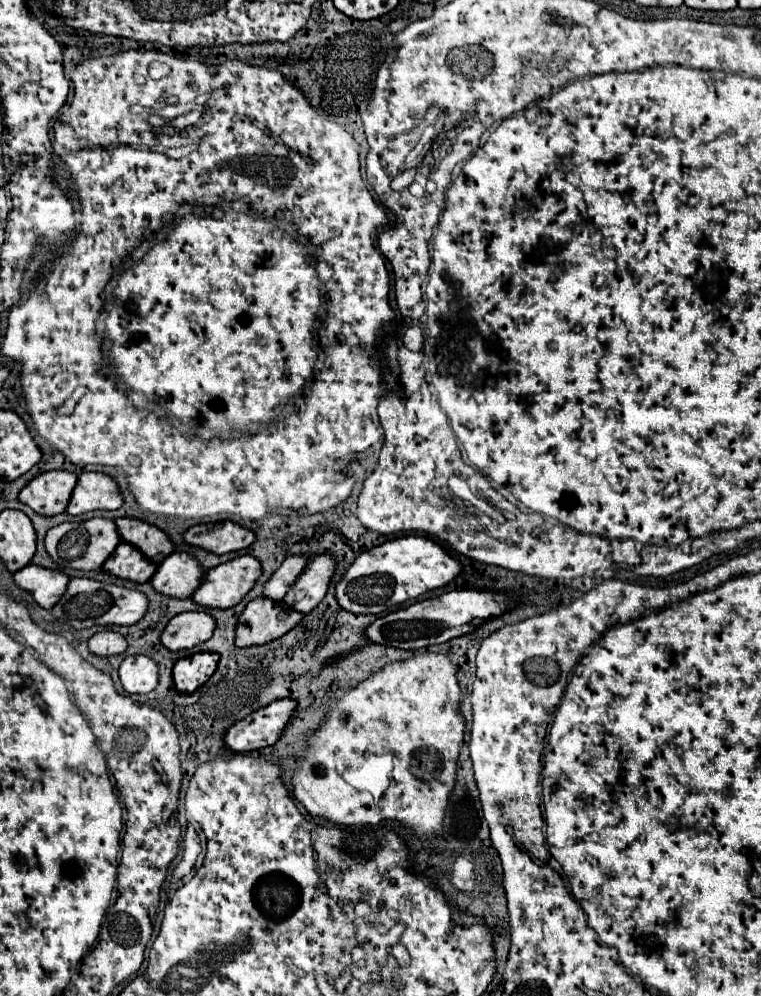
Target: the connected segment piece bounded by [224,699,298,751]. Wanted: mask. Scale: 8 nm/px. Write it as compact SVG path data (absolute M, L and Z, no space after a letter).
M280 699L254 711L248 719L232 725L232 731L224 737L226 745L232 751L254 751L274 745L282 737L282 731L290 723L296 707L298 703L294 699Z

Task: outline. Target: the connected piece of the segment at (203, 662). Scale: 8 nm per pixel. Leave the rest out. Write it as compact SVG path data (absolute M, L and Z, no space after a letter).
M194 653L174 665L174 685L182 693L196 691L218 667L218 653Z

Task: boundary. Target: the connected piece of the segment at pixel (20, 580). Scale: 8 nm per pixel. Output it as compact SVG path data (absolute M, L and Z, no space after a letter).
M28 565L14 573L14 581L30 591L36 599L36 603L44 609L52 609L60 597L64 595L70 577L62 571L52 571L38 565Z

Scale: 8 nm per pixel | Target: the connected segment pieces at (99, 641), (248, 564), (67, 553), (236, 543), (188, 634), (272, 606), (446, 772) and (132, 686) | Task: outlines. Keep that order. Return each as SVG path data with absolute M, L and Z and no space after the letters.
M100 631L96 635L92 635L92 639L88 641L88 647L92 653L96 655L118 655L118 653L124 653L128 643L126 639L120 635L120 633L114 633L114 631Z
M242 555L210 569L192 599L204 607L228 609L238 605L262 575L262 565L252 555Z
M94 517L88 521L80 521L80 523L70 521L70 523L60 523L52 527L46 533L46 551L62 569L70 567L78 571L92 571L104 565L104 561L112 555L112 551L118 547L120 541L122 537L118 535L114 519Z
M220 521L220 523L194 525L186 531L184 539L190 545L198 545L216 555L222 555L250 547L256 541L256 535L234 521Z
M188 611L180 613L174 619L170 619L168 627L162 633L162 643L170 651L190 649L196 647L202 641L208 641L208 637L214 633L216 619L202 611Z
M258 597L248 603L240 615L236 629L236 645L264 645L276 637L282 637L292 627L302 621L302 613L294 609L284 609L282 601L272 601L268 597Z
M426 653L408 661L388 663L382 671L348 689L328 713L326 723L306 741L306 757L294 775L294 797L302 801L310 815L320 815L336 825L362 829L378 825L382 819L396 819L412 827L418 837L440 831L444 807L456 779L458 749L464 737L464 717L460 715L460 687L456 667L446 655Z
M146 655L126 657L120 665L120 681L128 695L150 693L158 685L158 663Z

